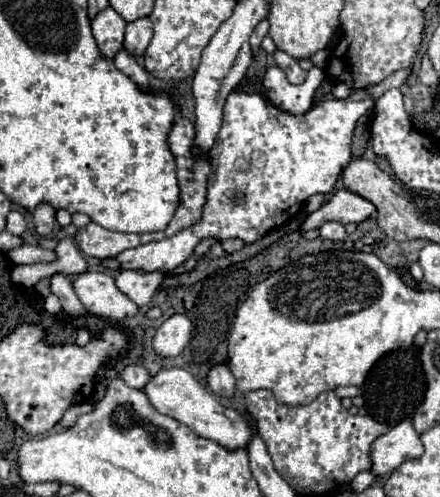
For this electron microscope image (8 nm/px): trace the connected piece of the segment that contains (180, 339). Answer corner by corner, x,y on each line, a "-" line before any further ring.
185,314
169,316
157,330
153,338
153,348
161,356
177,356
191,338
193,322

